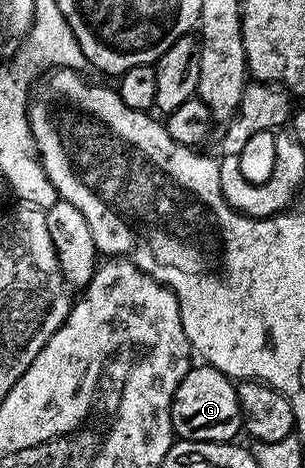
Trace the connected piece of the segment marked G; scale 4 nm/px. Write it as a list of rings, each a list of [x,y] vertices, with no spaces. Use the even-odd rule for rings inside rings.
[[[194,365],[178,383],[170,406],[174,434],[178,439],[205,443],[229,443],[243,430],[243,415],[235,380],[209,365]]]

